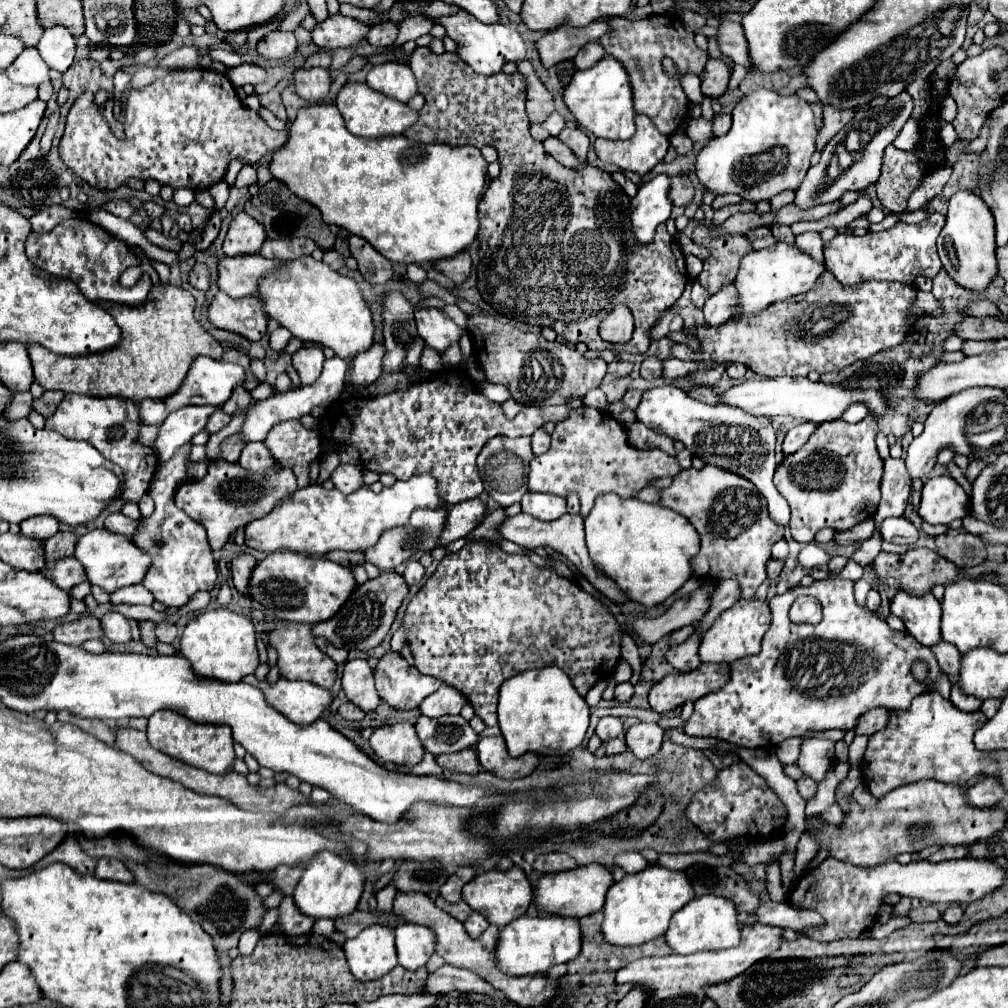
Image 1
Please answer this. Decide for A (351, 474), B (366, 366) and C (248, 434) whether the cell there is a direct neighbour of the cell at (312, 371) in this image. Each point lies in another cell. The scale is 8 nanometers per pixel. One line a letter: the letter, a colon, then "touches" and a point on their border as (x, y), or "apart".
A: apart
B: apart
C: touches (318, 377)

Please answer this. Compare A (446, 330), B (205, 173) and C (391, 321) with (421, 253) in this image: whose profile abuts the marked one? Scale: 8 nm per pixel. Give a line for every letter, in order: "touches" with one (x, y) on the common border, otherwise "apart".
A: apart
B: touches (284, 143)
C: apart

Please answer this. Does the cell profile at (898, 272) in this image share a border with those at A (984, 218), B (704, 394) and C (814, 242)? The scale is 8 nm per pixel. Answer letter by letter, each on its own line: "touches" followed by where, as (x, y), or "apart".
A: touches (936, 243)
B: apart
C: touches (823, 254)

